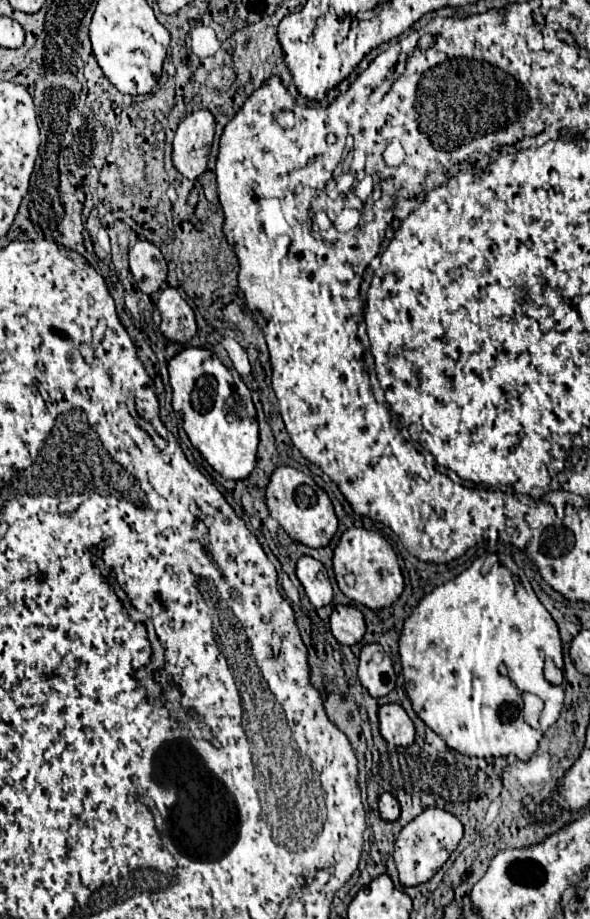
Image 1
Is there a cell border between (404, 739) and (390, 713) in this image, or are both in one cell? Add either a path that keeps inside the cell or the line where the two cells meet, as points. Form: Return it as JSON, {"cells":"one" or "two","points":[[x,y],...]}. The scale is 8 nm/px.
{"cells":"one","points":[[406,723]]}

